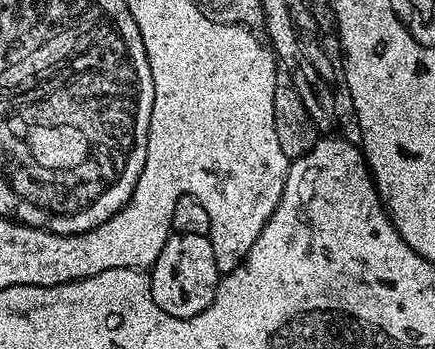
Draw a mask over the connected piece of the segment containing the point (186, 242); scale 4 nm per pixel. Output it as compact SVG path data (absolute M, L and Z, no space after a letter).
M178 233L170 235L159 251L159 259L151 266L151 295L153 302L172 317L194 317L204 311L213 301L217 290L217 253L208 236Z

